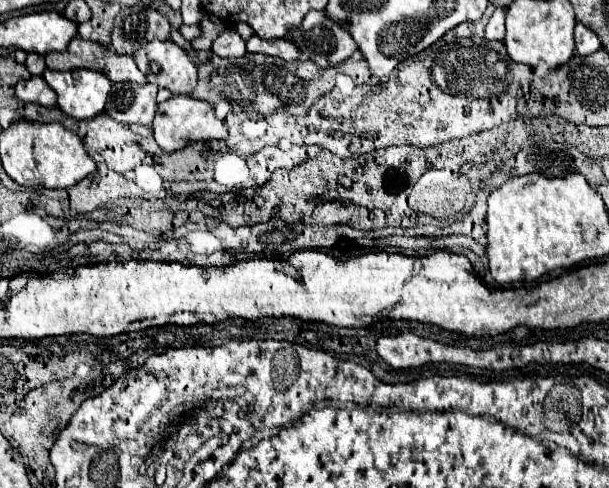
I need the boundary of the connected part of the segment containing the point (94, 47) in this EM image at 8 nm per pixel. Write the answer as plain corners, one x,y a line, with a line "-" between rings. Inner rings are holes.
75,36
67,50
63,52
49,52
45,56
45,64
49,70
73,70
73,68
87,68
107,74
111,82
139,82
145,84
143,72
135,66
131,56
119,56
111,54
109,48
83,40
81,36

